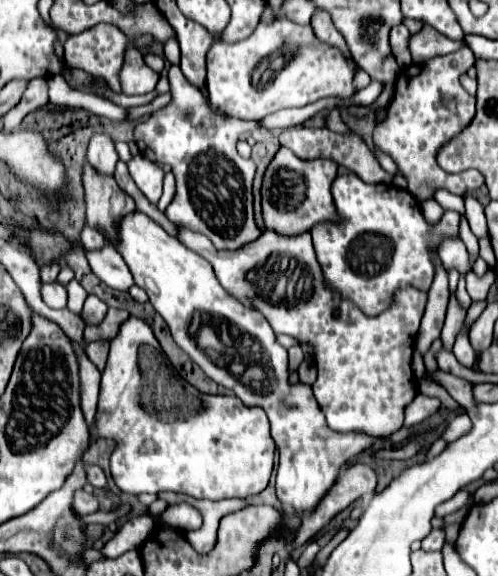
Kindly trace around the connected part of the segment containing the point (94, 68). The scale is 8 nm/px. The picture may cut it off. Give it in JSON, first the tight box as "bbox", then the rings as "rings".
{"bbox":[65,23,133,93],"rings":[[[101,23],[101,25],[95,25],[79,35],[69,35],[67,41],[65,41],[65,61],[69,67],[79,67],[91,75],[99,75],[99,77],[105,77],[107,83],[119,93],[121,87],[117,83],[117,73],[123,65],[123,53],[127,49],[127,45],[131,45],[133,41],[129,37],[125,37],[115,25],[107,25],[107,23]]]}

